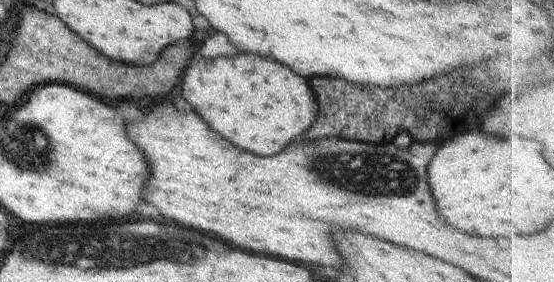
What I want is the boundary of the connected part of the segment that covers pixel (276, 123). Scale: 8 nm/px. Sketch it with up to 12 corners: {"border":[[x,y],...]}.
{"border":[[240,51],[184,71],[232,145],[280,153],[316,121],[304,77]]}

